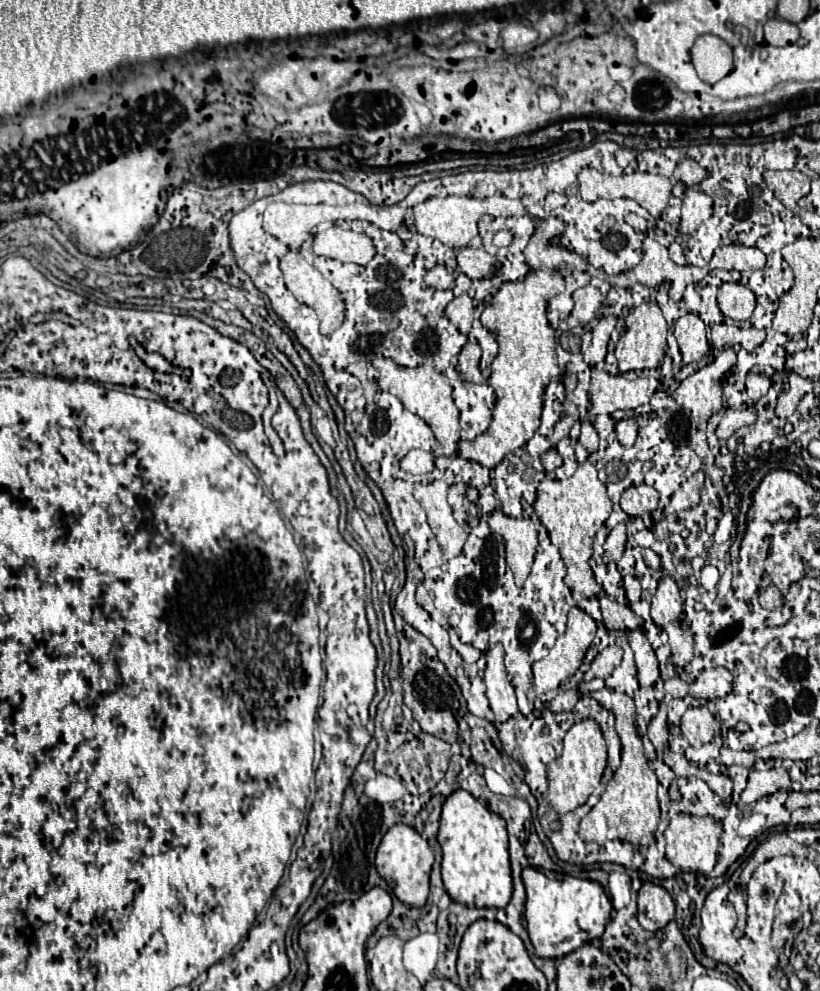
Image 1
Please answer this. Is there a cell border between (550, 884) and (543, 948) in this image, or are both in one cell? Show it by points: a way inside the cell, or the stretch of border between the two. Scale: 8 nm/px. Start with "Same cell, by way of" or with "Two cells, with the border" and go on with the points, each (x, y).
Same cell, by way of (540, 917)

